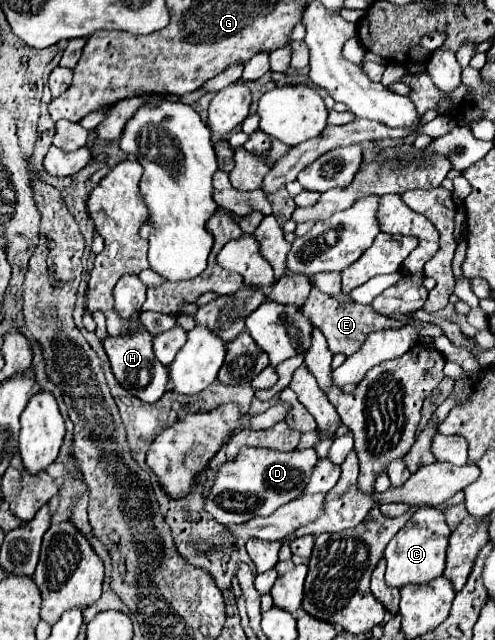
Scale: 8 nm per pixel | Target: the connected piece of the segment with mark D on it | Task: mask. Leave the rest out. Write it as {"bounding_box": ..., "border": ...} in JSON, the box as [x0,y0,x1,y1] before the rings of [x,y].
{"bounding_box":[205,446,317,524],"border":[[[243,446],[235,460],[225,462],[217,468],[215,482],[205,498],[205,510],[219,524],[245,524],[245,520],[257,516],[269,516],[279,506],[301,496],[303,488],[309,482],[311,468],[317,462],[315,448],[279,452],[273,448],[253,448]]]}

